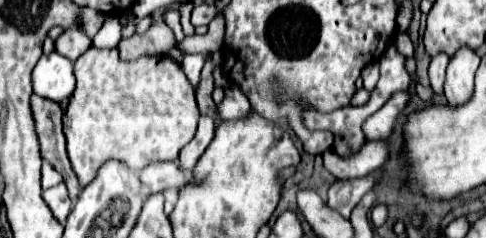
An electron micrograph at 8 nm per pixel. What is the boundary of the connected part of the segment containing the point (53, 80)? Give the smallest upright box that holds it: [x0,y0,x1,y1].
[32,51,76,103]

